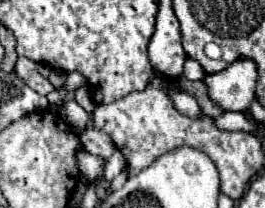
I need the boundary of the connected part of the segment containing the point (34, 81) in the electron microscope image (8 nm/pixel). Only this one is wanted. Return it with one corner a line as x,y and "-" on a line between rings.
18,57
18,63
16,63
16,69
18,77
22,77
26,81
26,85
30,85
34,91
42,93
42,95
48,95
50,91
54,91
54,85
42,77
38,73
38,65
34,61
30,61
28,57

